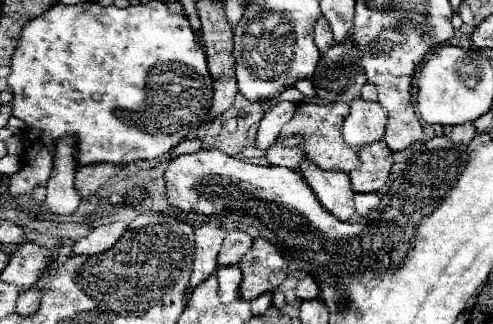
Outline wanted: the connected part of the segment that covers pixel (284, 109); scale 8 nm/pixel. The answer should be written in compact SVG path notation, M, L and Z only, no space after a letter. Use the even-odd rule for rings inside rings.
M278 102L274 108L270 108L260 122L256 146L260 146L260 148L272 146L282 130L282 126L294 116L294 110L296 110L294 102Z

